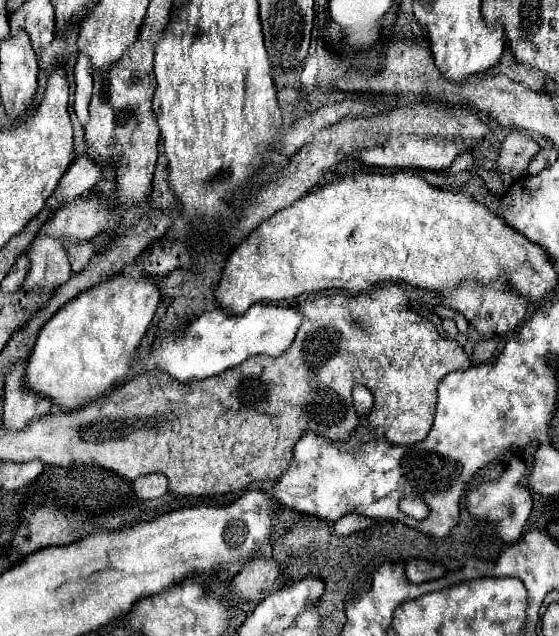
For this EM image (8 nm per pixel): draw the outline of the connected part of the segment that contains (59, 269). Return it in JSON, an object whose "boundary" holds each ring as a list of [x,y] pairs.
{"boundary":[[[39,235],[29,245],[27,257],[31,261],[31,267],[21,289],[57,289],[71,277],[65,243],[57,237]]]}

